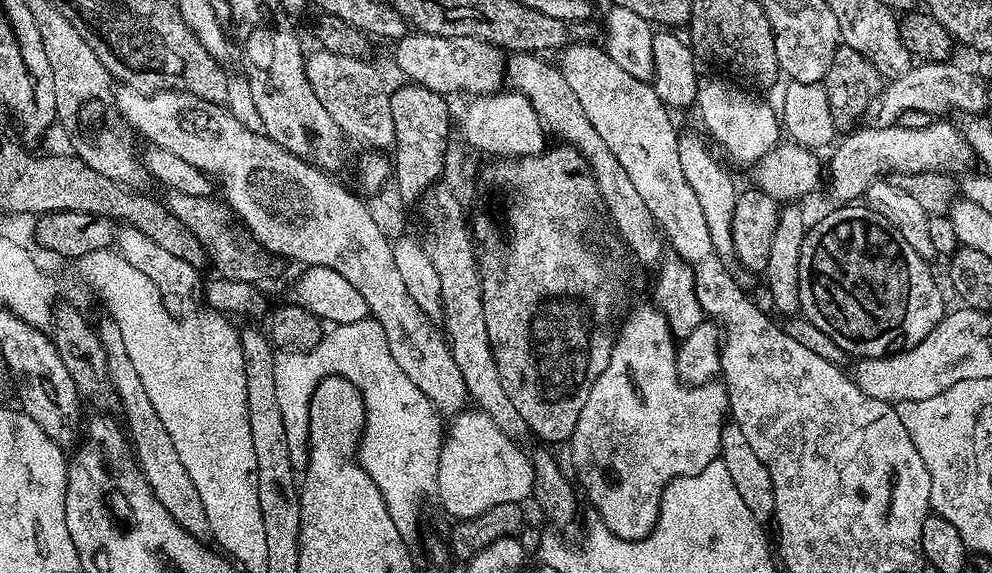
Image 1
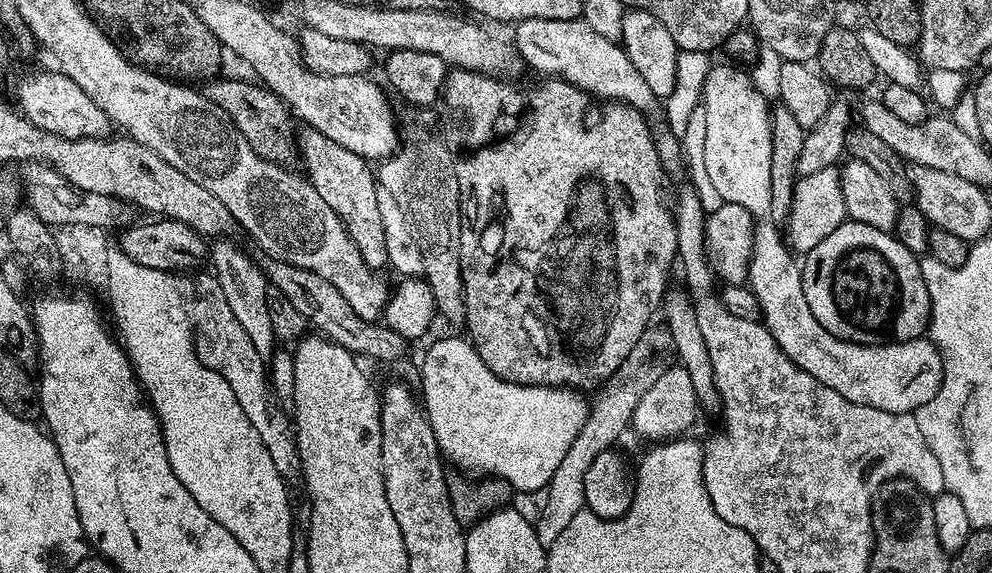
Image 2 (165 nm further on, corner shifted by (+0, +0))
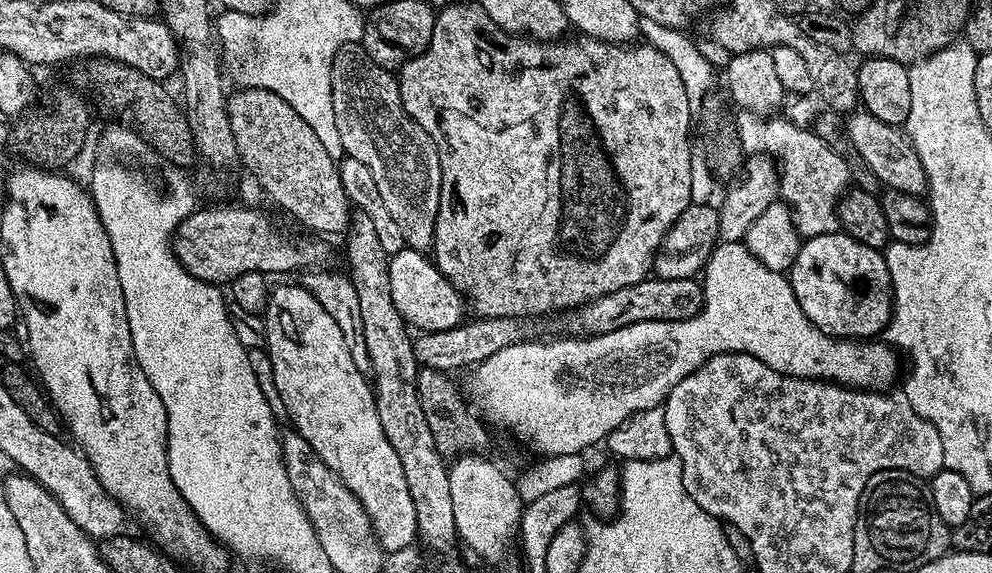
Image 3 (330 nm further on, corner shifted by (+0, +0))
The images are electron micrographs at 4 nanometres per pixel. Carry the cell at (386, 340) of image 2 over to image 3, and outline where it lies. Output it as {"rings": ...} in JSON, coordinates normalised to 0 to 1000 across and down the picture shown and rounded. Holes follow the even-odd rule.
{"rings":[[[653,482],[639,499],[628,501],[619,513],[608,515],[581,538],[551,551],[511,551],[510,555],[488,553],[467,560],[454,576],[423,579],[416,592],[417,625],[424,642],[459,649],[462,642],[474,642],[485,635],[510,604],[522,602],[534,593],[570,586],[592,590],[606,586],[616,576],[649,560],[690,560],[706,545],[710,531],[710,508],[705,490],[696,487],[667,487]]]}

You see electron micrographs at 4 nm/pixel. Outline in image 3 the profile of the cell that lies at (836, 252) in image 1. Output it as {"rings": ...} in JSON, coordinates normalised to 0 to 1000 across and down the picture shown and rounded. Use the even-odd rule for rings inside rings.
{"rings":[[[846,401],[814,414],[796,469],[804,534],[835,586],[883,590],[899,553],[899,487],[888,435],[878,433]]]}

